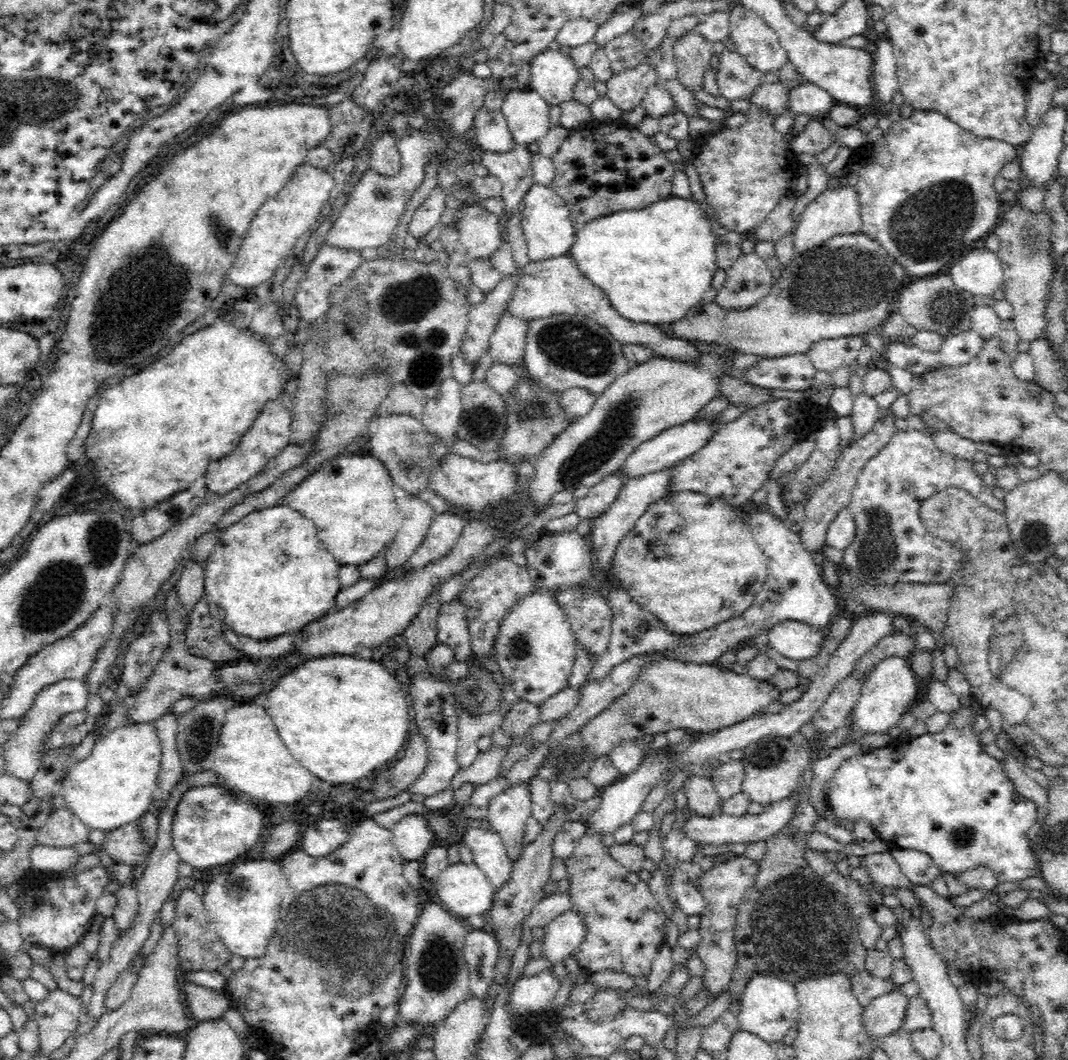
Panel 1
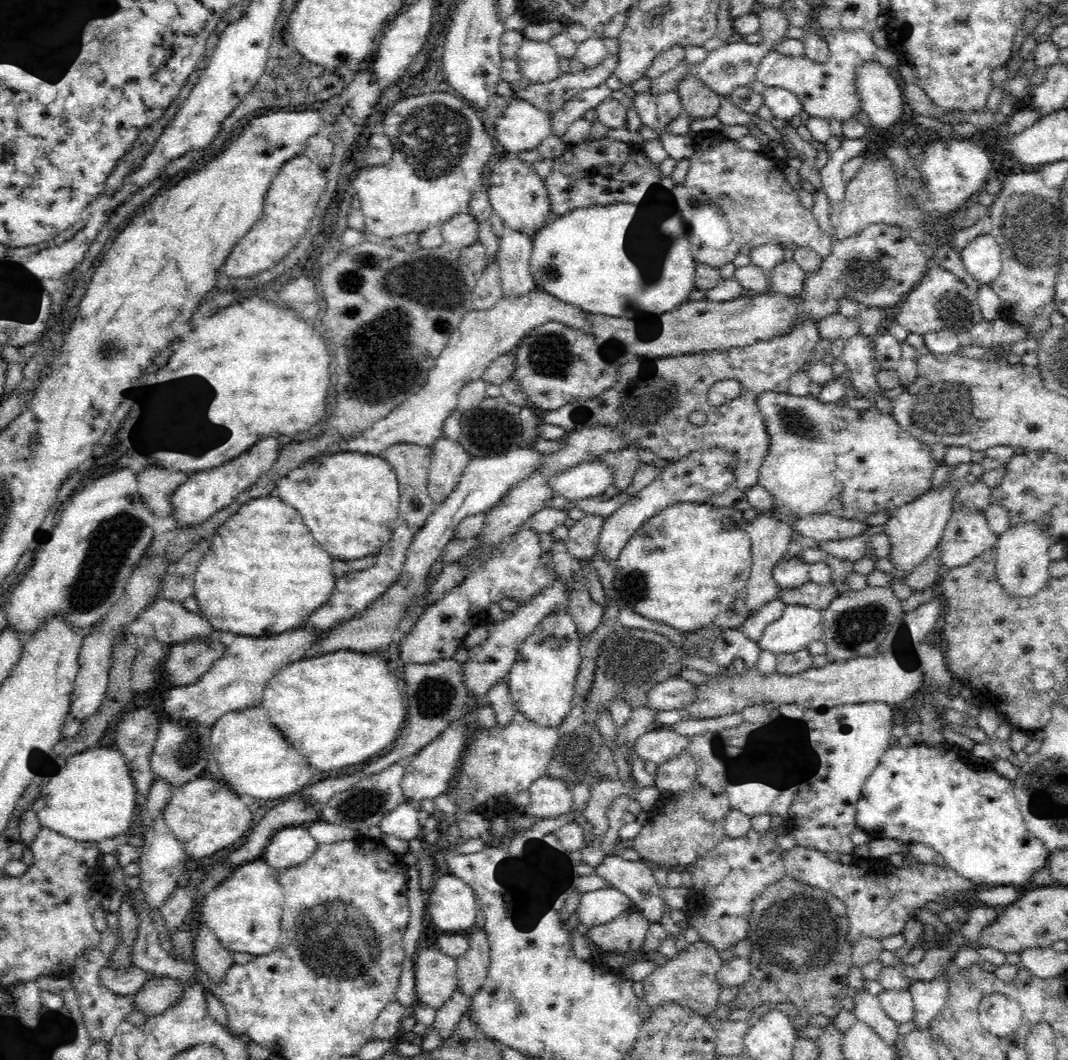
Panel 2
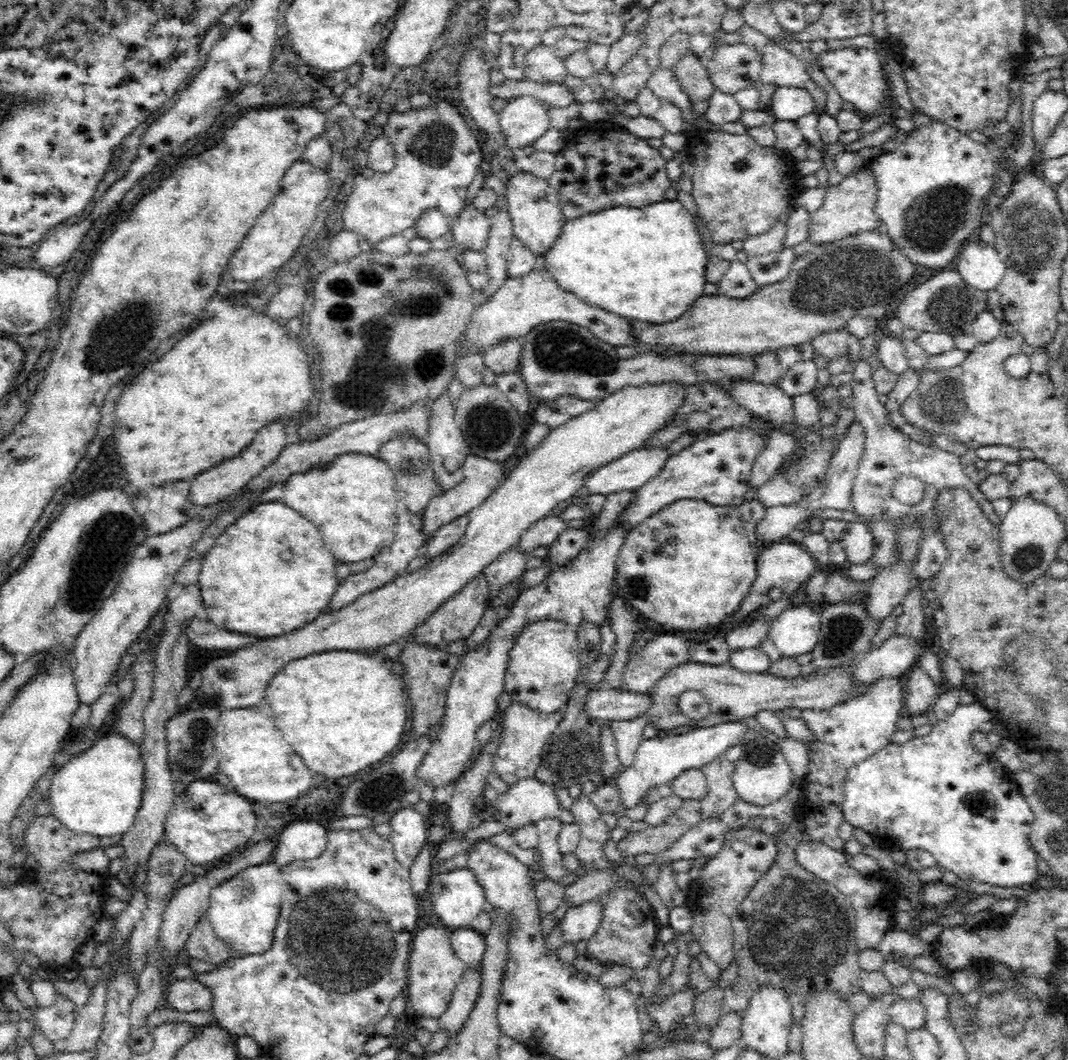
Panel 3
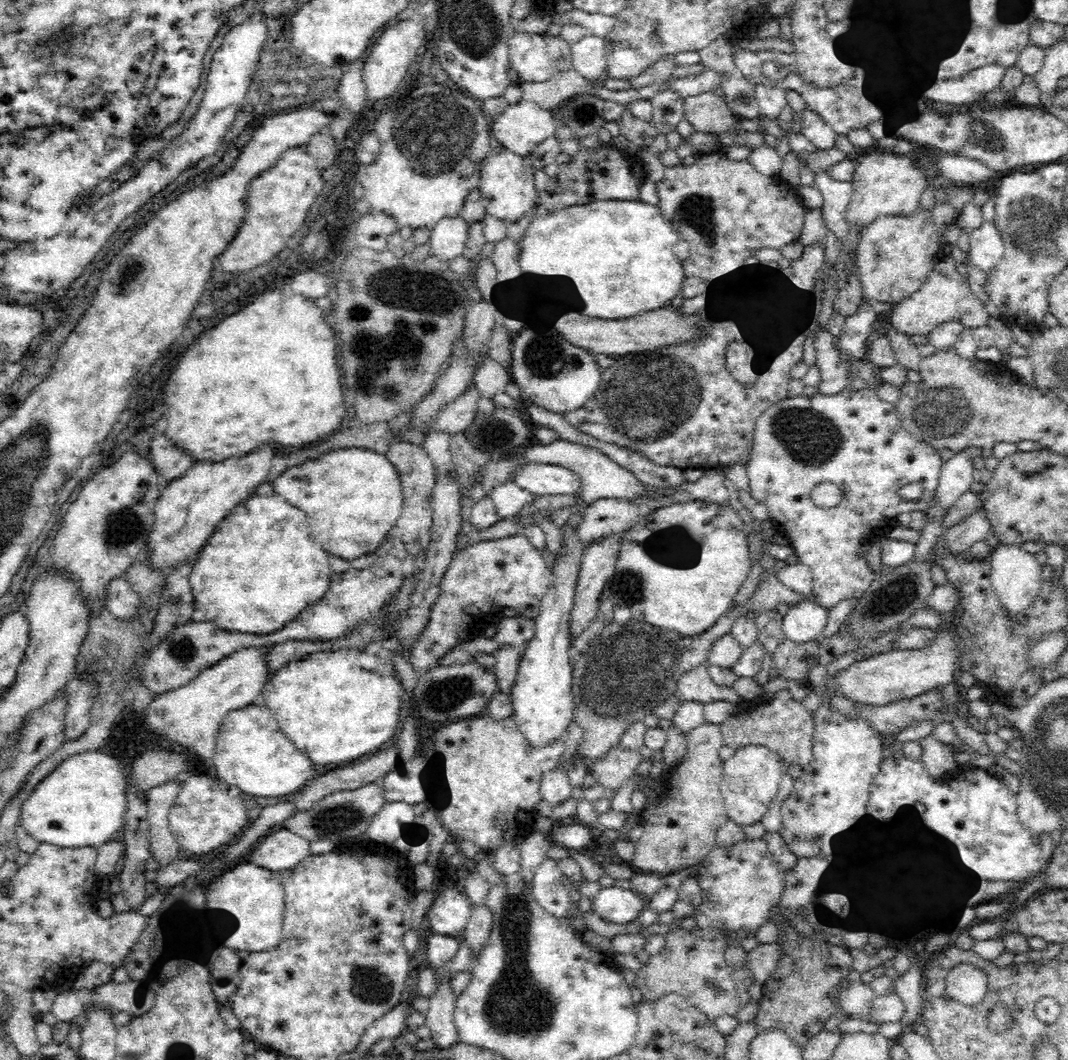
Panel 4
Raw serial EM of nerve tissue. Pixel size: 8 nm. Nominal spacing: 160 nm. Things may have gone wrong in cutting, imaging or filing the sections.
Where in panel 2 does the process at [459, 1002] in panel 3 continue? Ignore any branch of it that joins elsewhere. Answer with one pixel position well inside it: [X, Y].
[472, 970]

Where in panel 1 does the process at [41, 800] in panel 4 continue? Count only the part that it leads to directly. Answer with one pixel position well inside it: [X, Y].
[115, 787]

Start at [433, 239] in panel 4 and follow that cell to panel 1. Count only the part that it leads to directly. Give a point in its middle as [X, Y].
[480, 234]

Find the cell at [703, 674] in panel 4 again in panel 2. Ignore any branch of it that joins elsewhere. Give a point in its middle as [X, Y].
[668, 695]

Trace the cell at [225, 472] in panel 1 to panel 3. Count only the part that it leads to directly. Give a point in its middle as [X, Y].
[218, 483]

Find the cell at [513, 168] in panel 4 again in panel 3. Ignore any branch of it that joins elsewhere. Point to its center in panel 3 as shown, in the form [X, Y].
[537, 217]

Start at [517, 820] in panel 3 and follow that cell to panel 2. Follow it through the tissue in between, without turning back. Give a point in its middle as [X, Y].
[550, 798]

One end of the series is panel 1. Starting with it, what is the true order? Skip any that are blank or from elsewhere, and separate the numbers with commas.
1, 3, 2, 4

